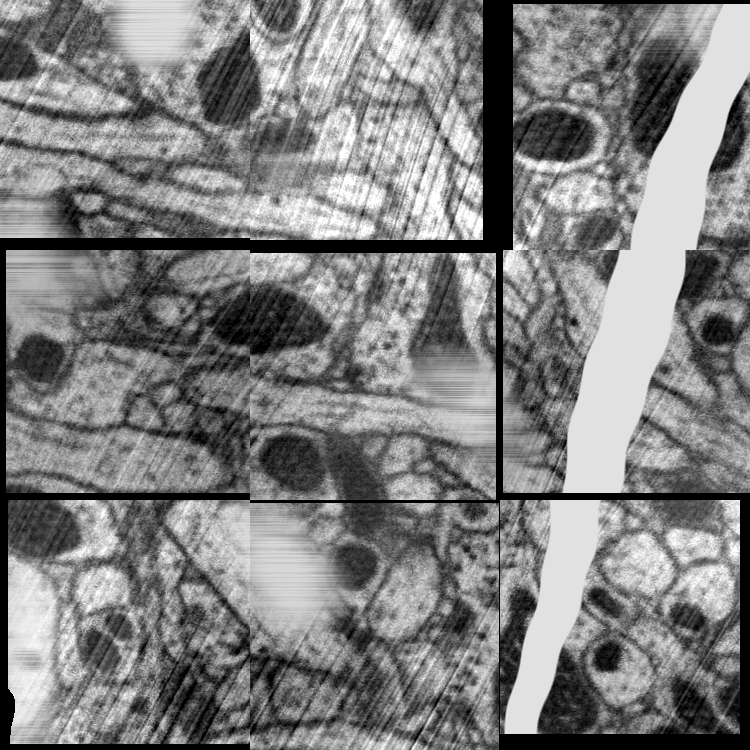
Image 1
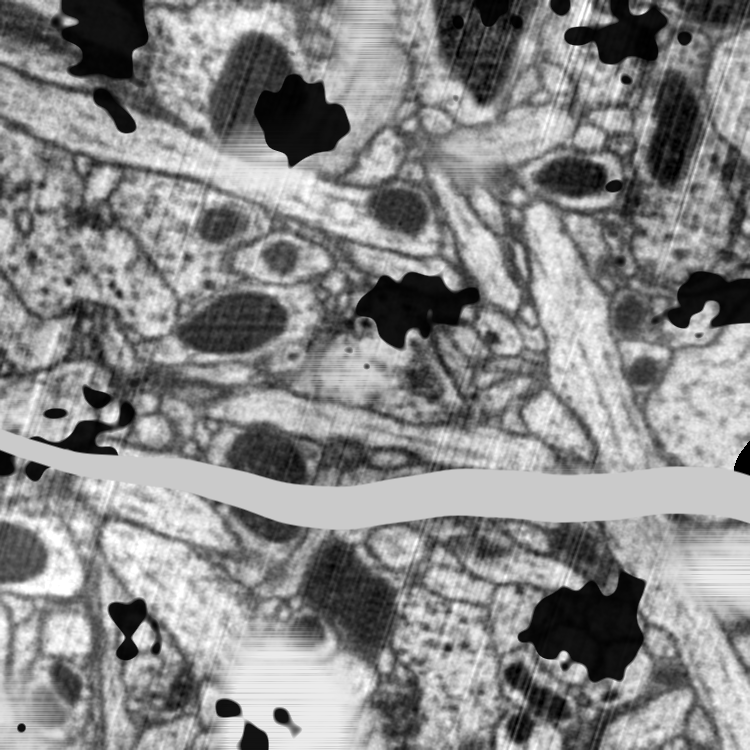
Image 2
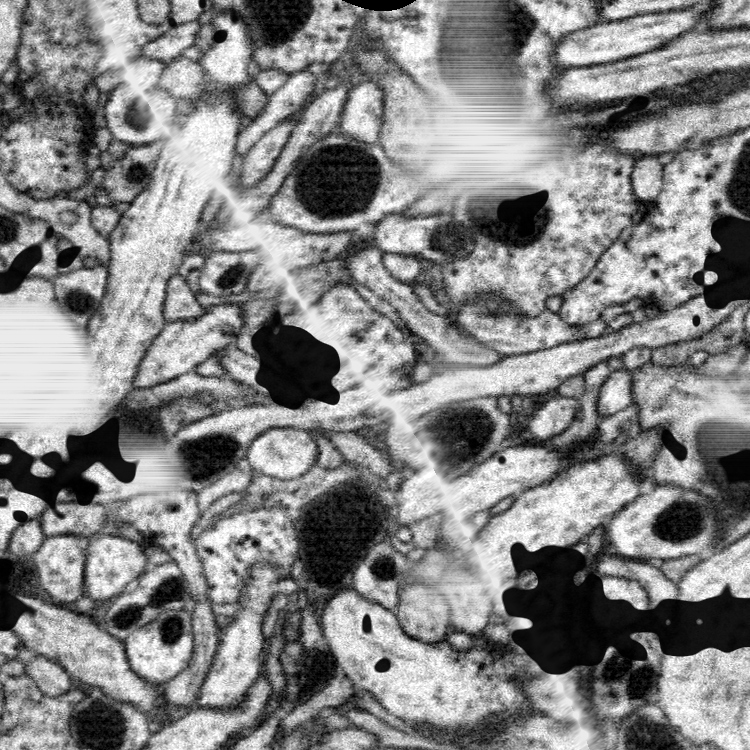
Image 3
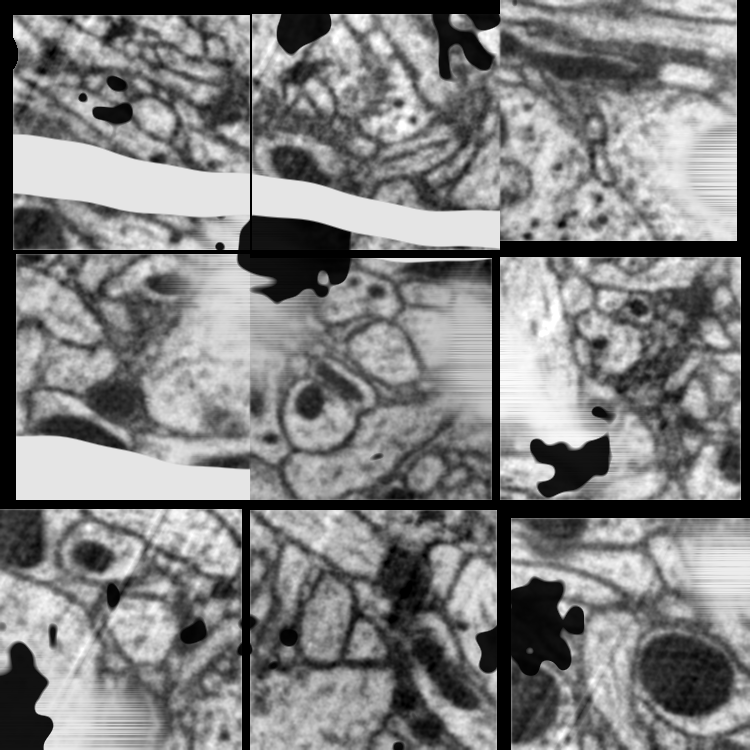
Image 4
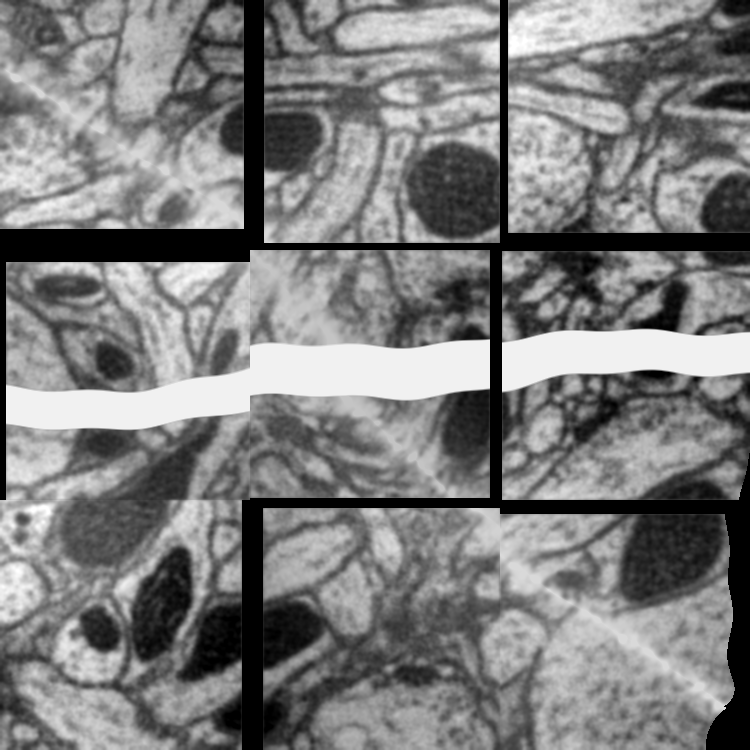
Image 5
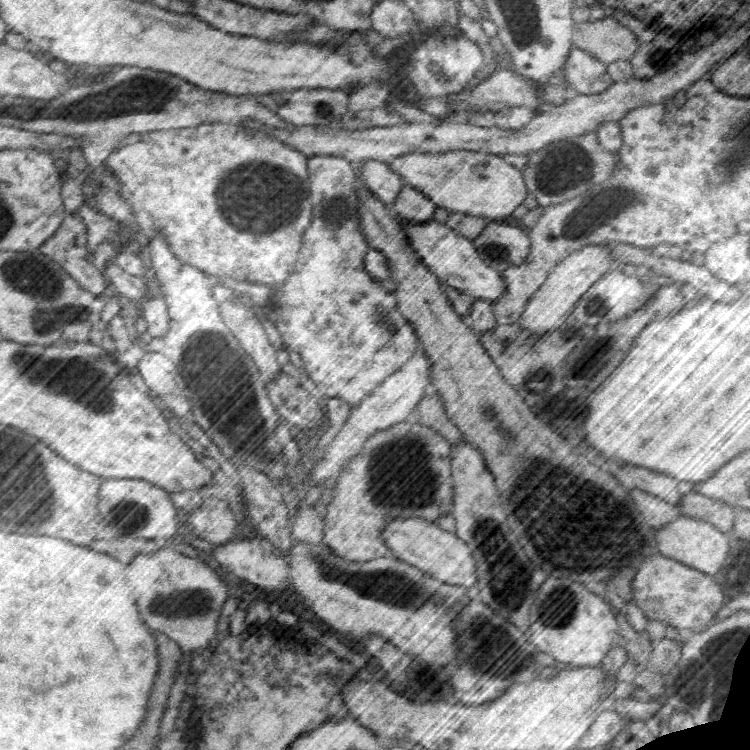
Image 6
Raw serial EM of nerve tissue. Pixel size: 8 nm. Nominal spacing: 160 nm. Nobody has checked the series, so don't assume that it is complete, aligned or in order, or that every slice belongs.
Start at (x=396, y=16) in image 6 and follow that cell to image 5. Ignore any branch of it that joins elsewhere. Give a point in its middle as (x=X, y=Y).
(x=320, y=10)

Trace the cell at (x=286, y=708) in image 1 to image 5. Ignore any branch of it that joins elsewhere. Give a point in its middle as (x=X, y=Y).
(x=347, y=603)

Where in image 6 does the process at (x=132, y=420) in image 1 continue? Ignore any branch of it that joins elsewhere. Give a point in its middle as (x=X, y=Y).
(x=158, y=371)

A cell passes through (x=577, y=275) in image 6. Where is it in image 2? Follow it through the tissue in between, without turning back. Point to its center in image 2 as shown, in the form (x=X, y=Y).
(x=398, y=546)

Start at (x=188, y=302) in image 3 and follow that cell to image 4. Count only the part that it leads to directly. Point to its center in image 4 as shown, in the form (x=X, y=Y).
(x=105, y=261)

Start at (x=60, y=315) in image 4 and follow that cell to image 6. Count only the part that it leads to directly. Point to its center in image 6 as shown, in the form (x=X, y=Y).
(x=455, y=261)

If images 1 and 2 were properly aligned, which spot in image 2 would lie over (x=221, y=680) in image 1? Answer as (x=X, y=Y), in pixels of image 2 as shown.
(x=157, y=733)

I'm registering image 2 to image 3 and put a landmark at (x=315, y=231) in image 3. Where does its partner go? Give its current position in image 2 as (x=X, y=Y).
(x=422, y=260)

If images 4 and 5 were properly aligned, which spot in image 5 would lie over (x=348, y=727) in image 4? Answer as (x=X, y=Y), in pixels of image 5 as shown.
(x=330, y=737)

